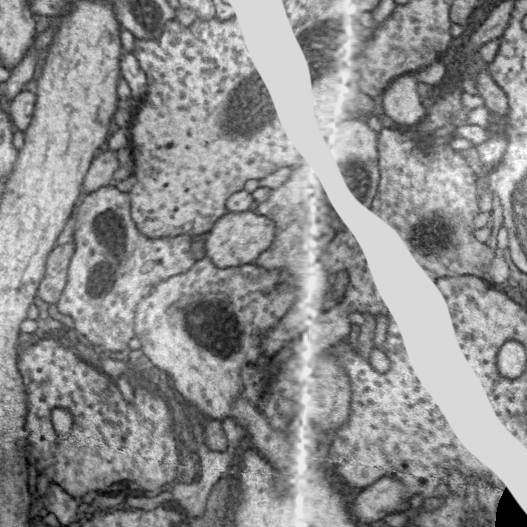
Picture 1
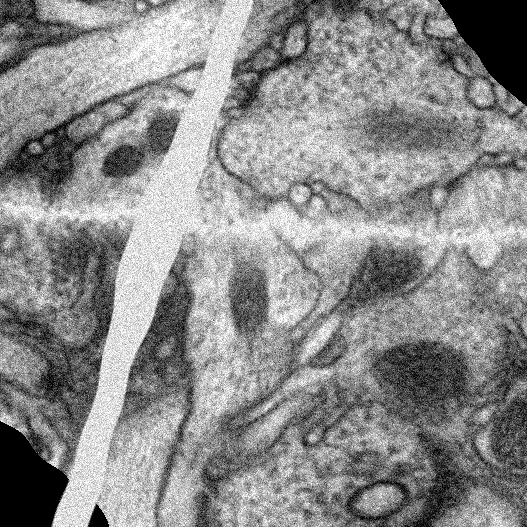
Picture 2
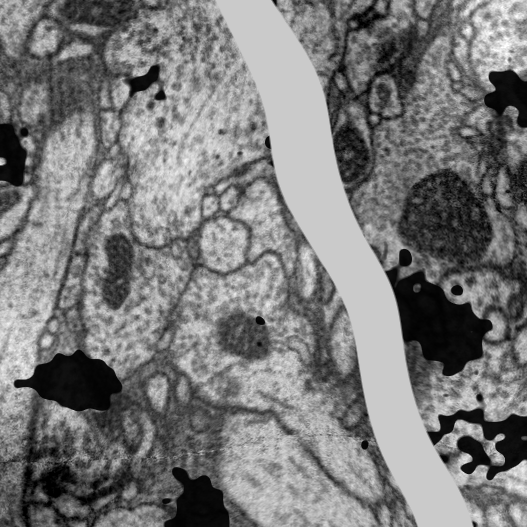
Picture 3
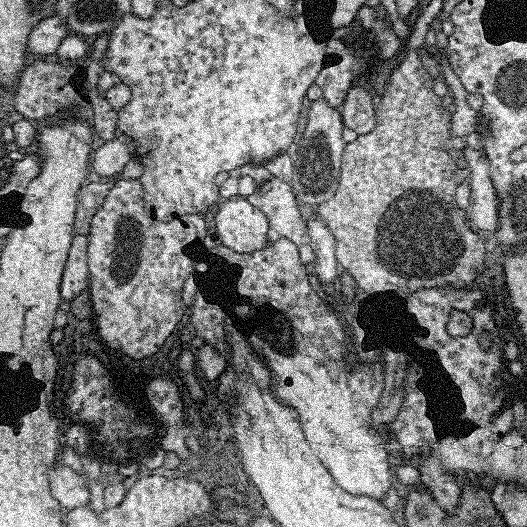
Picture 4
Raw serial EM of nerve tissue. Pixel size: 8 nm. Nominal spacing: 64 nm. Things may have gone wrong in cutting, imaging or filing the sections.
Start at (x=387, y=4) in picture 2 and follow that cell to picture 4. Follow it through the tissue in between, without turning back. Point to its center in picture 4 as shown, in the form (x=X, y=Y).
(x=144, y=4)

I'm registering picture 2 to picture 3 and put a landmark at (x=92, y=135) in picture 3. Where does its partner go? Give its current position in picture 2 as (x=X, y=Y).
(x=243, y=50)

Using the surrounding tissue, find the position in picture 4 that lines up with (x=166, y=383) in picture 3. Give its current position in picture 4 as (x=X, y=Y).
(x=192, y=356)

